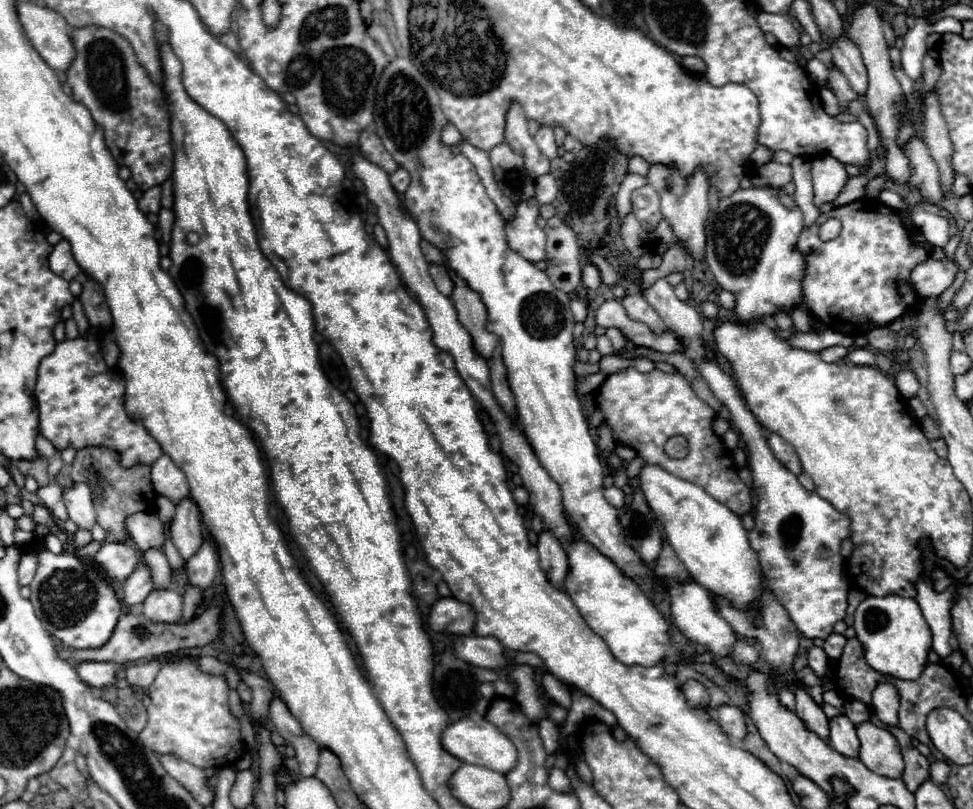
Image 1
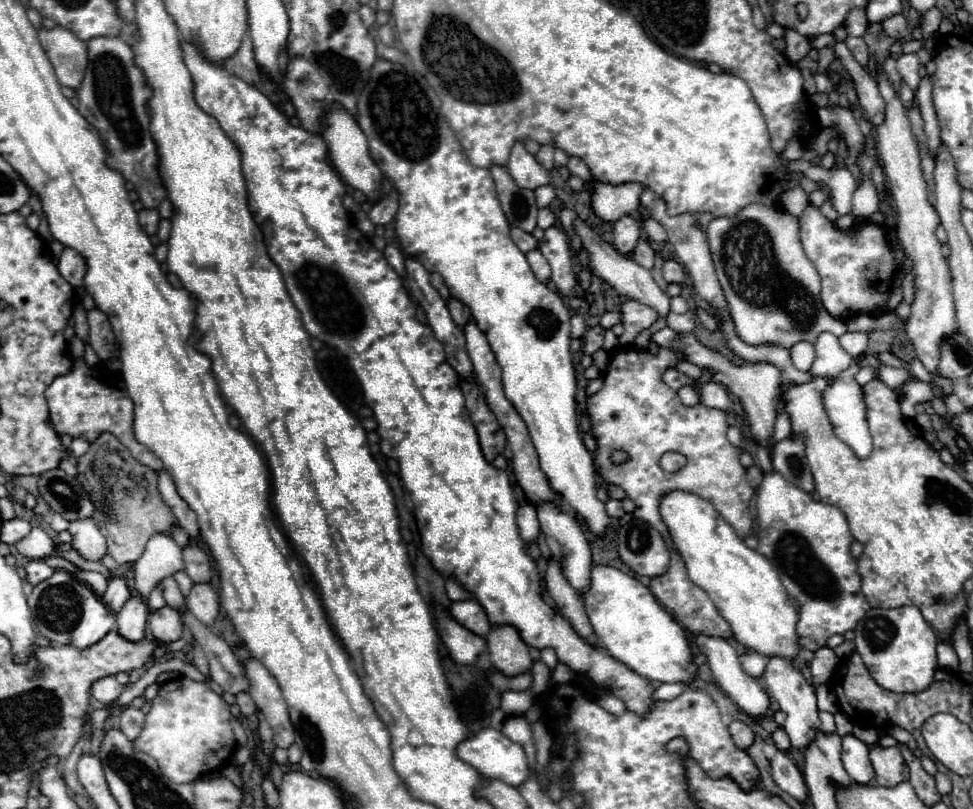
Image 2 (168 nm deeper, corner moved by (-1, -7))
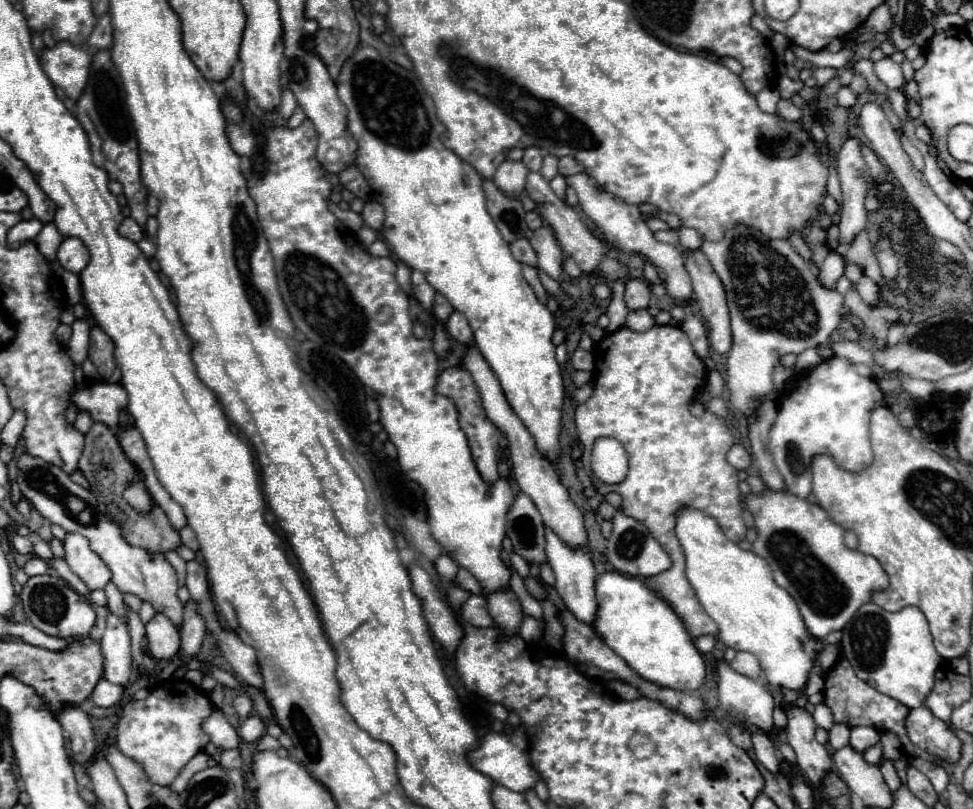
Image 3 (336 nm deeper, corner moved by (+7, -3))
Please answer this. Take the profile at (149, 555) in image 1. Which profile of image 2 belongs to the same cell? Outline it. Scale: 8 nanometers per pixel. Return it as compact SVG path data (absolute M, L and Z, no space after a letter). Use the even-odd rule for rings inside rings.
M154 588L154 592L148 596L146 606L148 606L148 610L150 610L150 612L156 612L156 610L160 610L160 608L164 608L164 606L166 606L164 596L162 596L162 592L160 592L158 588Z

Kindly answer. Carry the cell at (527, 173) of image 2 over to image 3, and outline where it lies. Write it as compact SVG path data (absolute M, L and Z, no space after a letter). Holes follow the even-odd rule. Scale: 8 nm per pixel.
M504 160L498 166L496 174L494 174L494 182L502 192L506 192L508 196L518 198L518 194L526 186L526 176L528 176L528 168L526 168L524 162L520 162L520 160Z

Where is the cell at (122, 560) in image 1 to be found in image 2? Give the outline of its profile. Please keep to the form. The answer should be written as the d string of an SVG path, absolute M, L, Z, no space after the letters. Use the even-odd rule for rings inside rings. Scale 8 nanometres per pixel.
M110 576L112 580L108 582L108 590L106 594L102 596L102 602L112 610L112 612L118 612L126 600L130 598L130 592L128 592L128 586L126 586L126 580L122 578L116 578L116 576Z

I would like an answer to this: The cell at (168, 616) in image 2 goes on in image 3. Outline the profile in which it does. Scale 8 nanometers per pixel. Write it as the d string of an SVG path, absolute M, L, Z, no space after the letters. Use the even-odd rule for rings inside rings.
M154 614L154 618L146 624L146 638L148 650L154 658L174 658L180 650L180 632L170 618L162 614Z

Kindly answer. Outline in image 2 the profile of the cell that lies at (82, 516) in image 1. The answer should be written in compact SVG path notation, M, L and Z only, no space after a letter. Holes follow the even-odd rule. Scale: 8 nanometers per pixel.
M94 520L70 522L68 530L72 534L72 548L78 550L84 560L102 562L106 556L106 538L100 534Z

